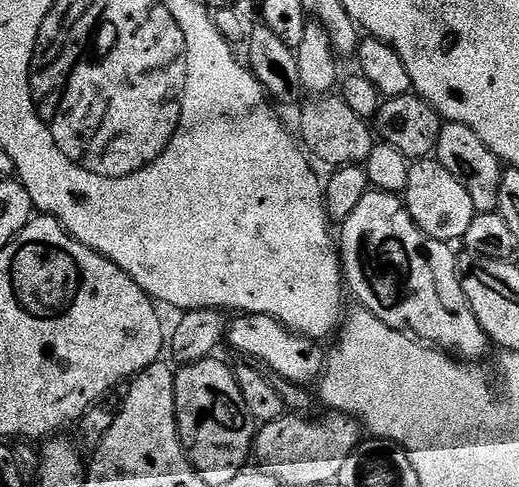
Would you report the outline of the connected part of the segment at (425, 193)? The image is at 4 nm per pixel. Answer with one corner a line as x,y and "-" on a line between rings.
435,157
417,159
411,164
402,198
418,229
447,244
451,244
452,239
463,240
466,229
470,229
470,221
478,214
474,201
470,201
470,193
466,193
466,185
462,185
462,181

